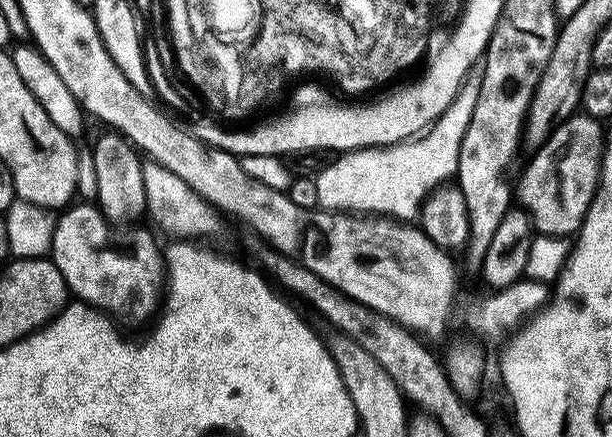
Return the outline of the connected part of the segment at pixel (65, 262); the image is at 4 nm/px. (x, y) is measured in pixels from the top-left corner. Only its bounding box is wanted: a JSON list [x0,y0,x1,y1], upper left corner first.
[50,203,164,317]

